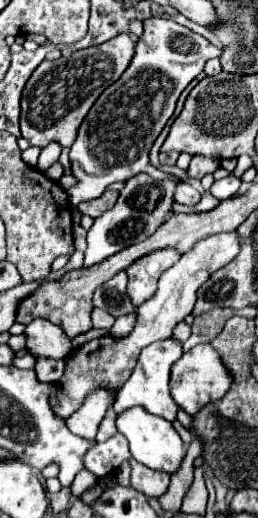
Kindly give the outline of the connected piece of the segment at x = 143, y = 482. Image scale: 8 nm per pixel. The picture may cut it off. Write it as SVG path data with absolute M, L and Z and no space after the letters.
M128 459L132 467L132 477L130 477L130 487L136 491L144 493L146 497L160 497L168 485L170 485L170 475L168 473L158 473L156 469L150 469L134 459Z

